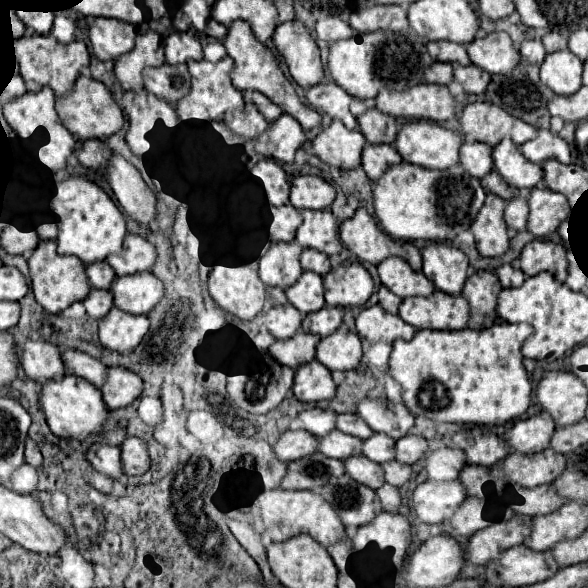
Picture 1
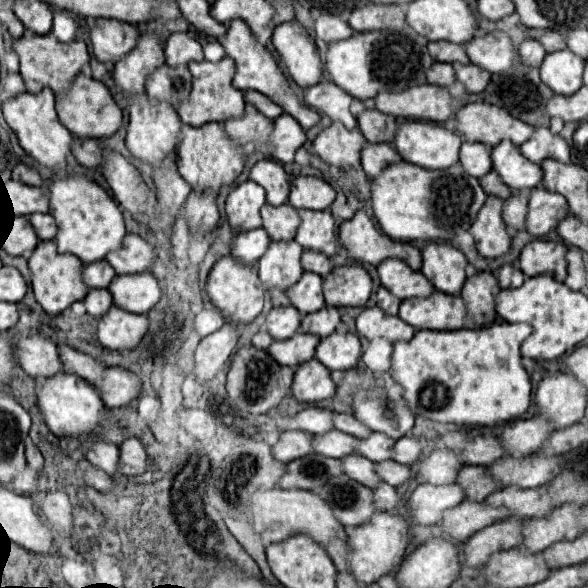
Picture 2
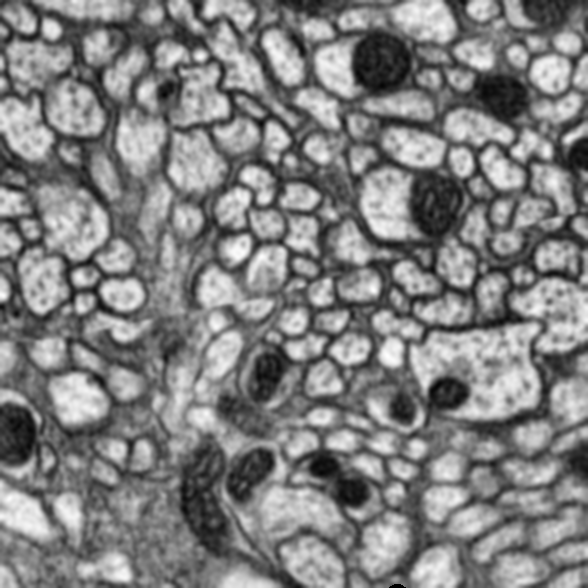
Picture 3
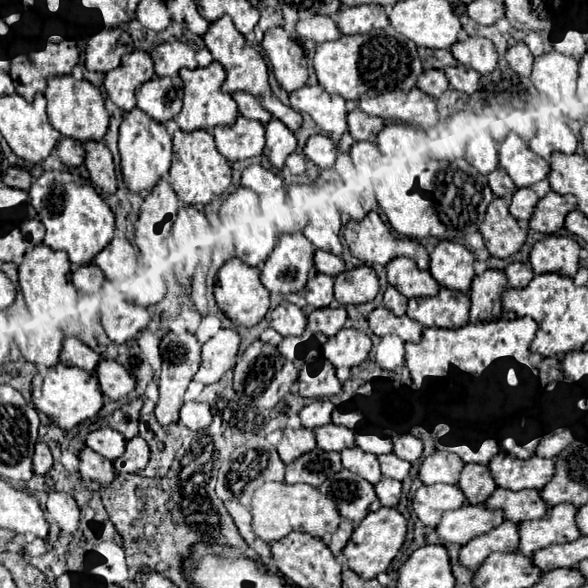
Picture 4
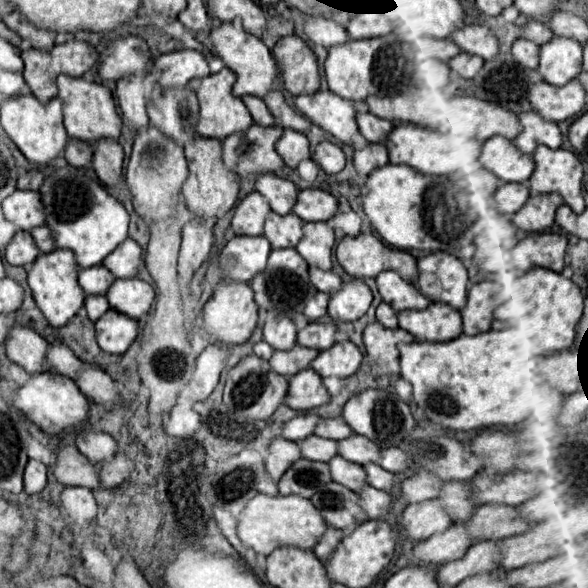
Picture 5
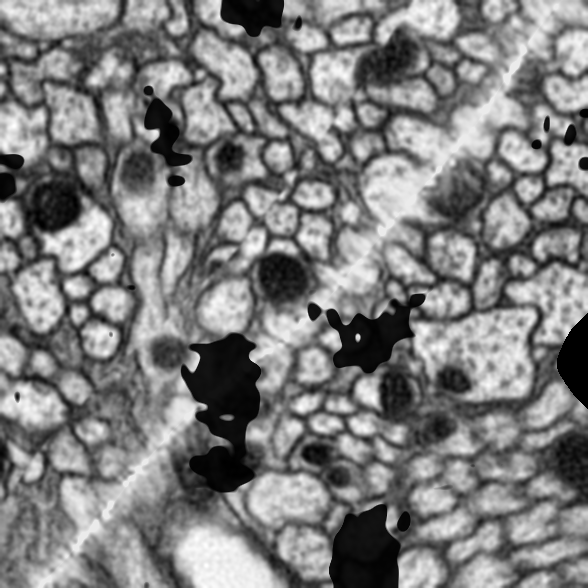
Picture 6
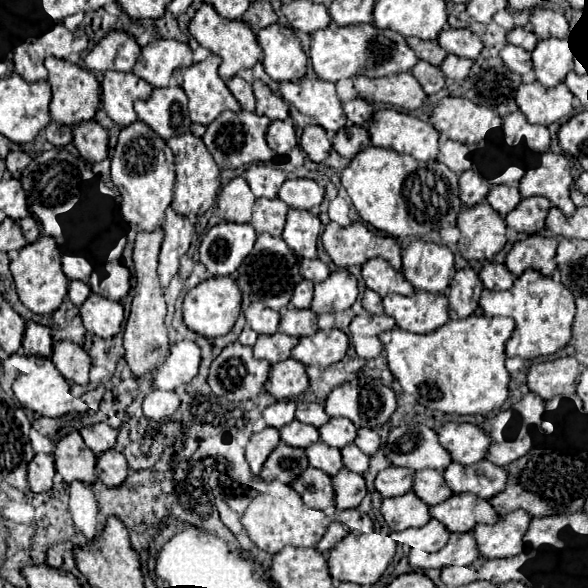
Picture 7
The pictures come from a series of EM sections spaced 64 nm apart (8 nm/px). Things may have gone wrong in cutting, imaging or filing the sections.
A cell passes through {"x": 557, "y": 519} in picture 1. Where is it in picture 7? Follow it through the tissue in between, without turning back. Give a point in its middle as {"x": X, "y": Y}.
{"x": 505, "y": 539}

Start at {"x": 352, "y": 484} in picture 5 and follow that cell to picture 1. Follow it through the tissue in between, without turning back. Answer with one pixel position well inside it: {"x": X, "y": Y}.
{"x": 366, "y": 472}

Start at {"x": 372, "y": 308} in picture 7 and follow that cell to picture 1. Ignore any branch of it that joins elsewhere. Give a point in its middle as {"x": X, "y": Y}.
{"x": 389, "y": 301}

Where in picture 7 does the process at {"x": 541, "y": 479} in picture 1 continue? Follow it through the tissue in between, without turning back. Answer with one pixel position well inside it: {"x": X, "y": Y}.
{"x": 485, "y": 479}

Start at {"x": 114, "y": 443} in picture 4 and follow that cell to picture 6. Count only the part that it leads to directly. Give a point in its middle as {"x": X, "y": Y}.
{"x": 93, "y": 431}

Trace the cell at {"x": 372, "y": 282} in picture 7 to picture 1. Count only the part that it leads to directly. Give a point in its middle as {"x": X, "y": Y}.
{"x": 395, "y": 273}

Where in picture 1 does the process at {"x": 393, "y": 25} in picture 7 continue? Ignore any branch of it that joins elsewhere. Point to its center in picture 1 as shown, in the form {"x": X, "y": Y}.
{"x": 447, "y": 15}

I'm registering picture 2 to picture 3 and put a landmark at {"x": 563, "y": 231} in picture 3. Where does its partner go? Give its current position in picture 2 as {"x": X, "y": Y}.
{"x": 550, "y": 234}

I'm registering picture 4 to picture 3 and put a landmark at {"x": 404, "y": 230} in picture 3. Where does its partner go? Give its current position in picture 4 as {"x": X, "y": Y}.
{"x": 426, "y": 223}

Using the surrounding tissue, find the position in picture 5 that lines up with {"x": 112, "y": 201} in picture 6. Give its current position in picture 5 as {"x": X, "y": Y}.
{"x": 128, "y": 193}

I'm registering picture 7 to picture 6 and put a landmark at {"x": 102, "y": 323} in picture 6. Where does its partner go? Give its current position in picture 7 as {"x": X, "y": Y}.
{"x": 104, "y": 301}

